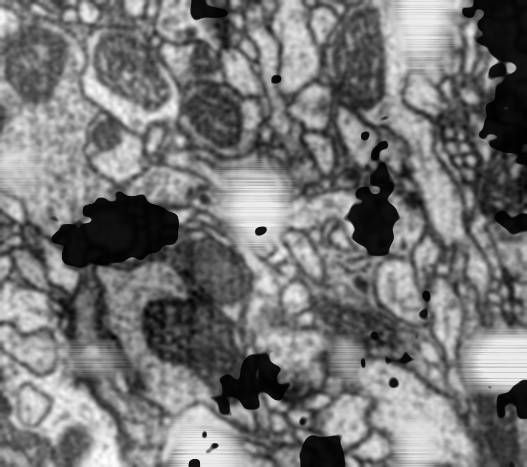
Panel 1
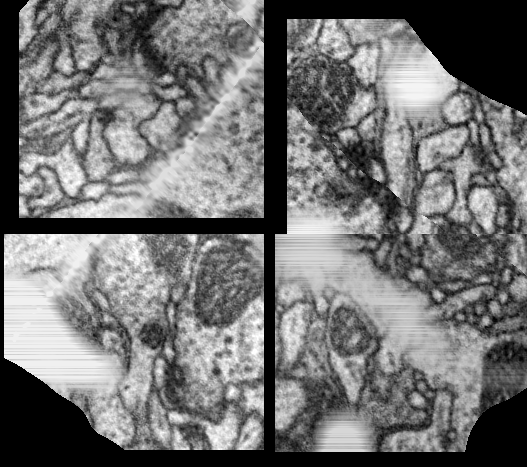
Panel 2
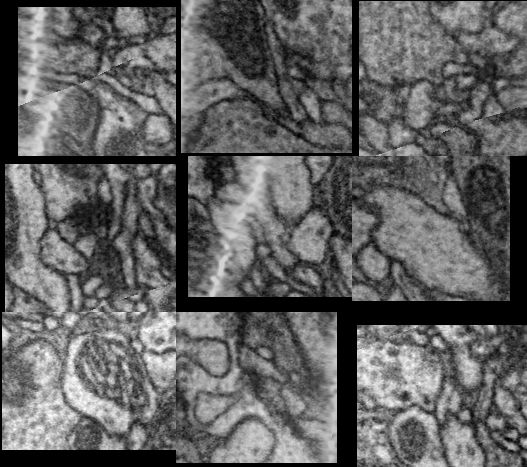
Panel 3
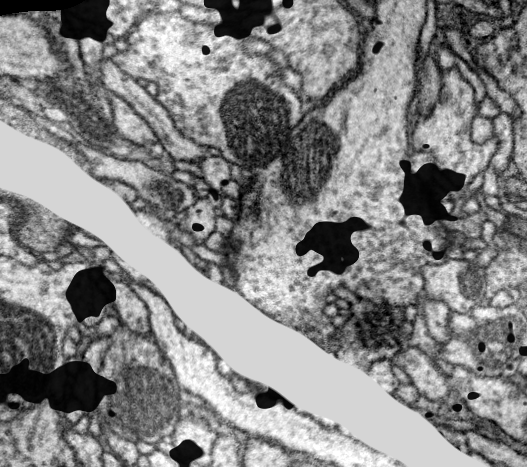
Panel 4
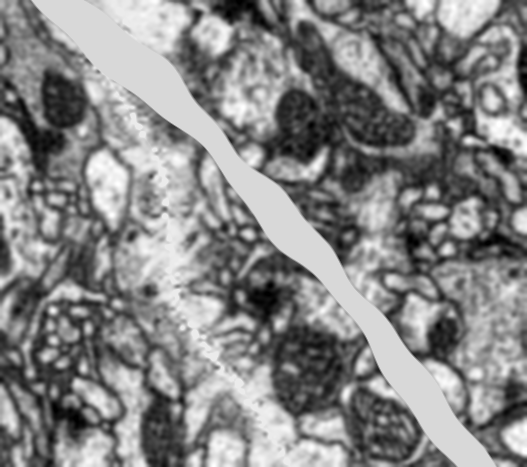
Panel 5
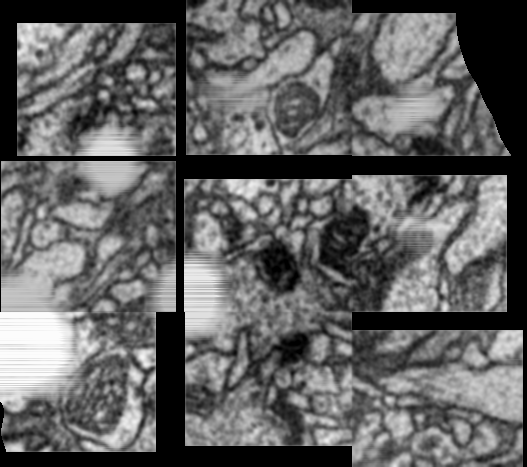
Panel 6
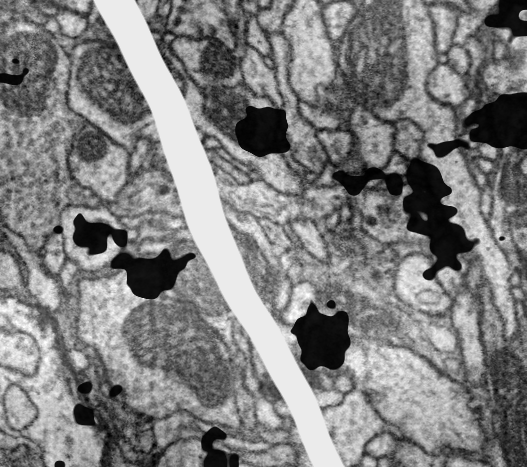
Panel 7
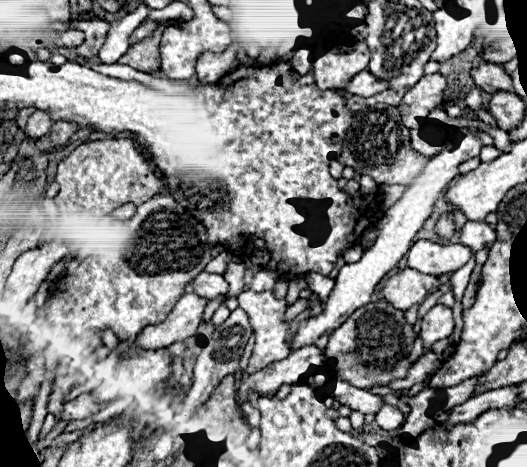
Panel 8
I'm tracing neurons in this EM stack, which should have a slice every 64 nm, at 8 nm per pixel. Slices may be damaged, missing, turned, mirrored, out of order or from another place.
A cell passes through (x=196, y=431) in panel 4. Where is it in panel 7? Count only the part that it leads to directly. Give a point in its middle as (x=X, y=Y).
(x=376, y=138)

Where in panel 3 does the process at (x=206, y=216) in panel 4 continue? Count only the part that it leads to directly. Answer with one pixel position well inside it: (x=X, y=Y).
(x=398, y=375)

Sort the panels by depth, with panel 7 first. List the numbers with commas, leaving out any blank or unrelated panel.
7, 1, 3, 5, 6, 2, 8, 4

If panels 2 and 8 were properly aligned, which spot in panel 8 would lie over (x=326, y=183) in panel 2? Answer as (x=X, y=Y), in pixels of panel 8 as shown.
(x=312, y=181)

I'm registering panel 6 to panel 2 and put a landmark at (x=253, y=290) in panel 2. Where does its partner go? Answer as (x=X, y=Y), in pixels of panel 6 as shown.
(x=341, y=219)

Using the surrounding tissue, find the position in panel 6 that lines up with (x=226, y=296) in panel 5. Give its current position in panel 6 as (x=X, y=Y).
(x=219, y=247)

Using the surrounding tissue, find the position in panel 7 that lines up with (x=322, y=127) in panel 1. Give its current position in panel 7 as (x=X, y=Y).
(x=334, y=121)

